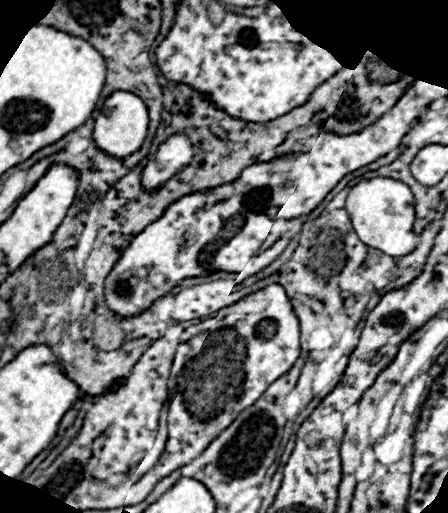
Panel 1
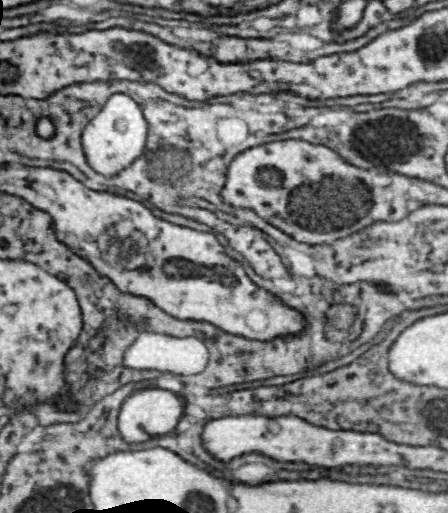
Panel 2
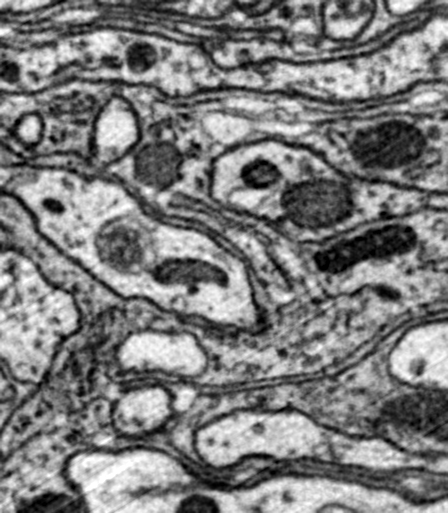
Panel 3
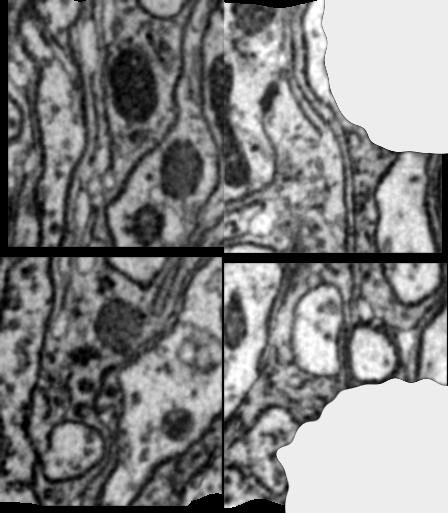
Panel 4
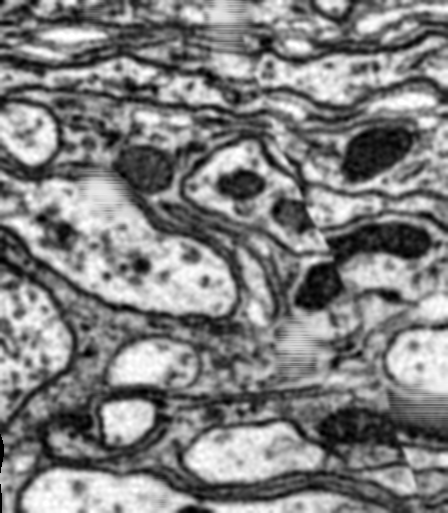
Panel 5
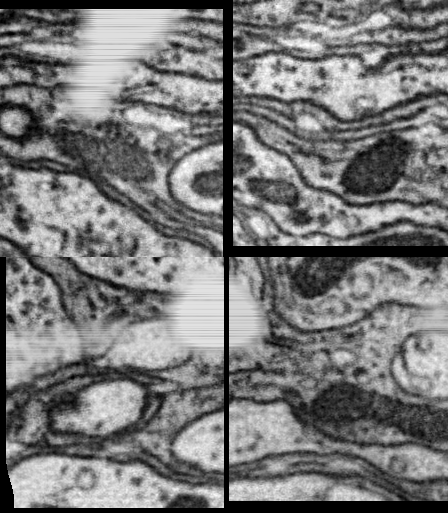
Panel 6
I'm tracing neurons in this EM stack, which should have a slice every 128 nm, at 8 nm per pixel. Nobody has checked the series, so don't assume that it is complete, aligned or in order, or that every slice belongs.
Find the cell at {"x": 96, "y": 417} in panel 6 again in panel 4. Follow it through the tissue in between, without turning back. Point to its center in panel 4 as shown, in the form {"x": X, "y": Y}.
{"x": 373, "y": 358}

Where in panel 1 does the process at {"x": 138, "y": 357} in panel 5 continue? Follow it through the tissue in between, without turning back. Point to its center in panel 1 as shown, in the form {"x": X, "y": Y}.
{"x": 175, "y": 153}

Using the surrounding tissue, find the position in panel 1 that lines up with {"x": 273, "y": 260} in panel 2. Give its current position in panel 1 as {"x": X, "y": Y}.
{"x": 189, "y": 307}

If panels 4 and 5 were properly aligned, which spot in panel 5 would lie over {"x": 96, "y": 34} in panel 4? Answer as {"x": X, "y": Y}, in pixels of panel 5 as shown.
{"x": 431, "y": 100}

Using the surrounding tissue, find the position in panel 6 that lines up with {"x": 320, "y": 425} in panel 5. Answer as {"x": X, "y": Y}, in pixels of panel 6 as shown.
{"x": 320, "y": 402}

